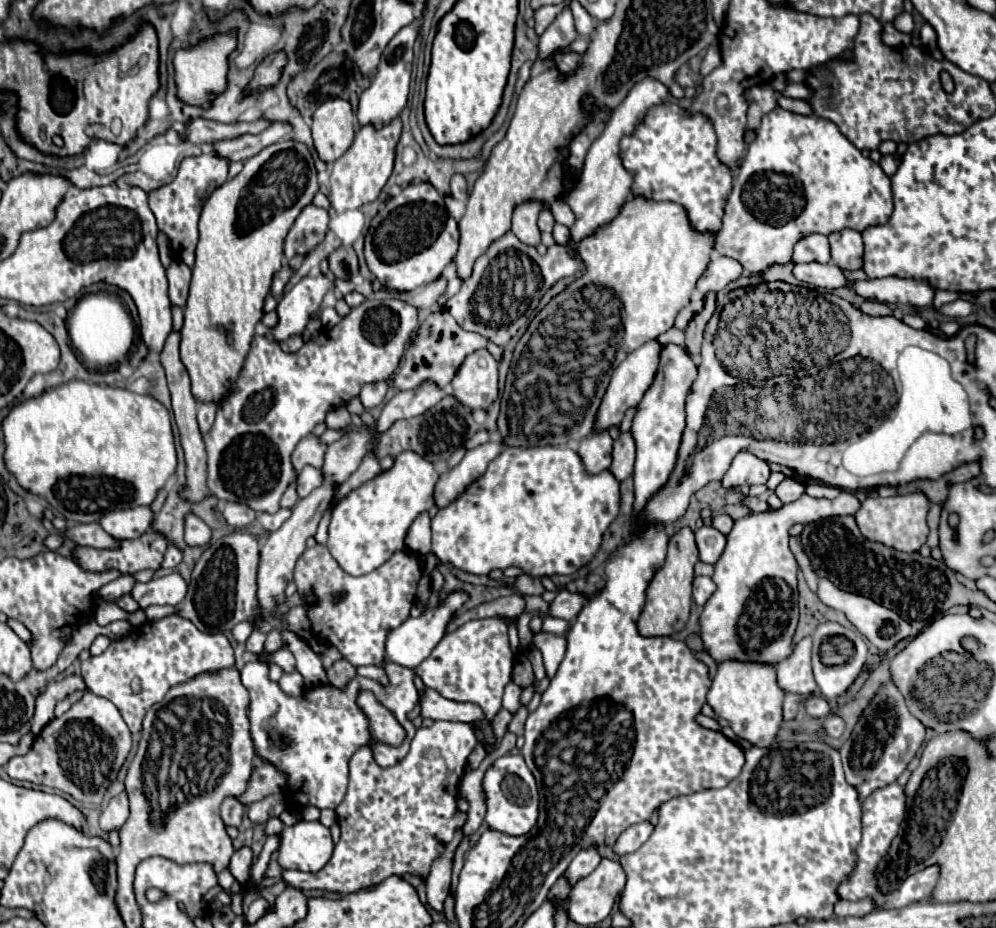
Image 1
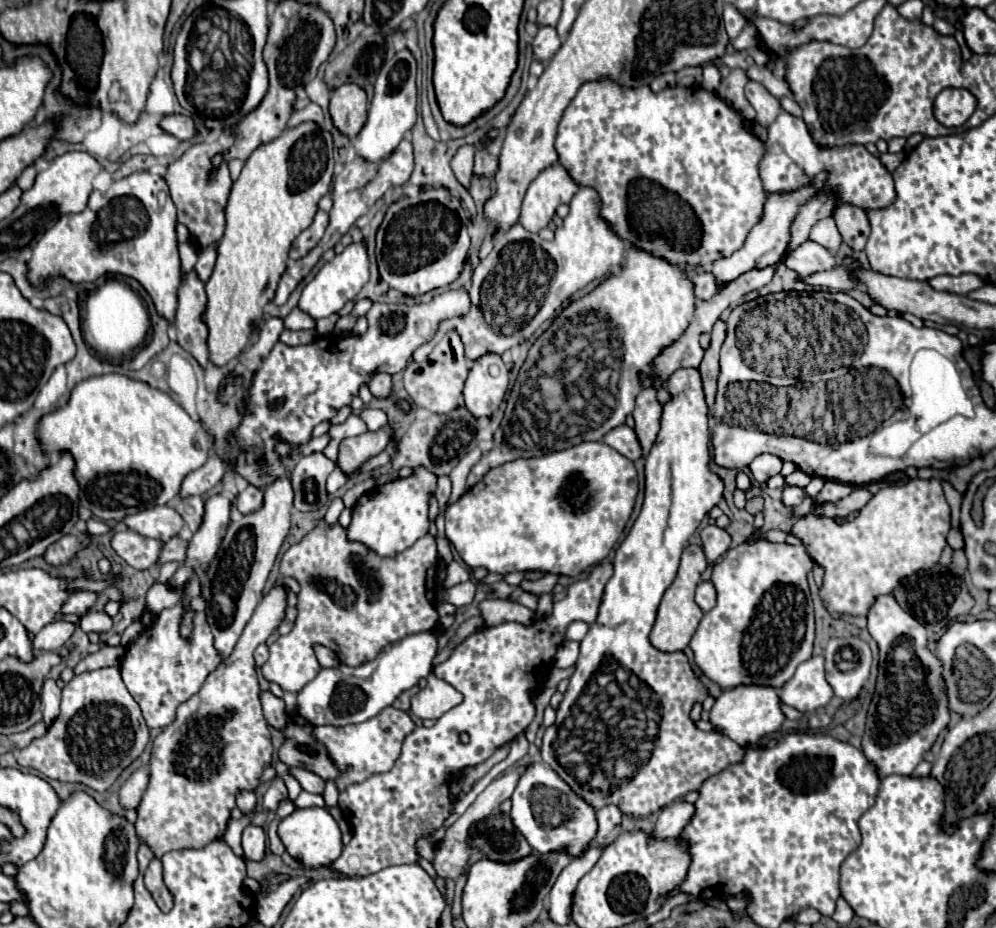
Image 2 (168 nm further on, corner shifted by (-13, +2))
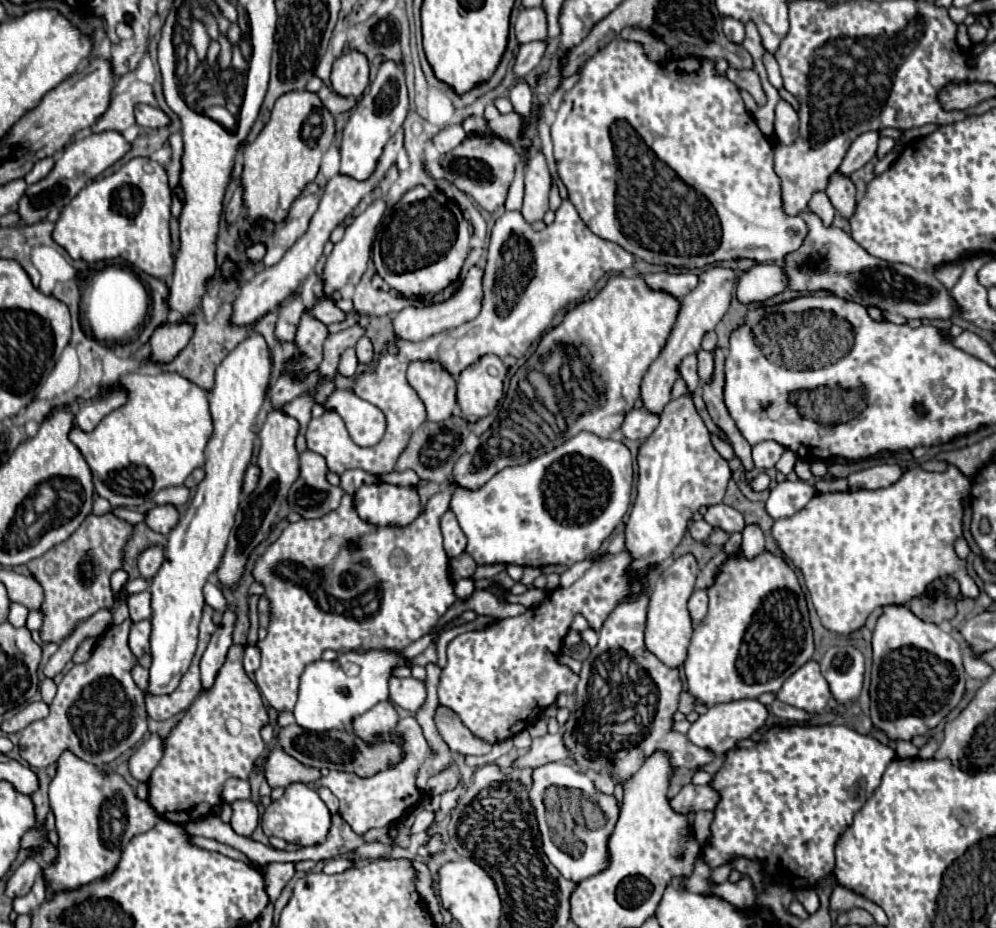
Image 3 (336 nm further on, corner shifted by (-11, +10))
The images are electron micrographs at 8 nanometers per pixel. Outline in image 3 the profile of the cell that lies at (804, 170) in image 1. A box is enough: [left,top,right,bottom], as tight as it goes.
[774,99,798,145]

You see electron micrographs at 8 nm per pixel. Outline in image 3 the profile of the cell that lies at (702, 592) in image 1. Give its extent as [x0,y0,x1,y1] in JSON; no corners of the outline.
[688,591,708,623]

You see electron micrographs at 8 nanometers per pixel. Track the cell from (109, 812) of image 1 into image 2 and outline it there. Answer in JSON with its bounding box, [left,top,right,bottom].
[120,767,148,809]

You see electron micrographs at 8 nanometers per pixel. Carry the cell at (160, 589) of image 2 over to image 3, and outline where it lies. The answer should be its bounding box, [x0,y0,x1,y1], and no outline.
[128,591,150,623]

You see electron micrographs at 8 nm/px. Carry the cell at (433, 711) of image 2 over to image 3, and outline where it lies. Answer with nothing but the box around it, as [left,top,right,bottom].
[388,677,426,713]

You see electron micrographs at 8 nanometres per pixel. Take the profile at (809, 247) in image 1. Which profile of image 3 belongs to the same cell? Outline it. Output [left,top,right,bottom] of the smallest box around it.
[808,191,834,225]

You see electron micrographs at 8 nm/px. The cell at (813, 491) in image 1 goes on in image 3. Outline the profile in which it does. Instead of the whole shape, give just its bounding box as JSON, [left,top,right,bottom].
[772,465,978,635]

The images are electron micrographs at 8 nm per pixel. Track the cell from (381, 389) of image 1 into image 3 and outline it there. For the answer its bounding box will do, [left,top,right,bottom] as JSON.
[356,337,374,363]

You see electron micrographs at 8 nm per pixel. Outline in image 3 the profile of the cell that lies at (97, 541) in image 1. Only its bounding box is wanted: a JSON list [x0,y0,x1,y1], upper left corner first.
[138,547,162,579]

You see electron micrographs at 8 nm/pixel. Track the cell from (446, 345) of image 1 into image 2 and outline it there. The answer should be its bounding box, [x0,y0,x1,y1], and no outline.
[404,329,470,413]

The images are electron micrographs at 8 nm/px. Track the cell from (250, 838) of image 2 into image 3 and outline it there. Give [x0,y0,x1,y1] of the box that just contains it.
[230,799,260,837]

